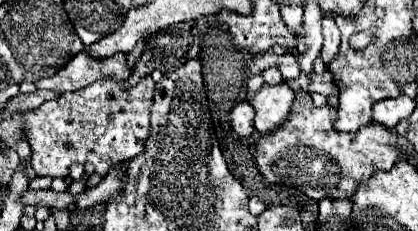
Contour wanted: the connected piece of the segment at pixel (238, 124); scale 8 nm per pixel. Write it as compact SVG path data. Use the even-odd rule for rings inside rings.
M238 101L230 113L230 127L236 135L248 137L254 133L254 109L248 101Z

